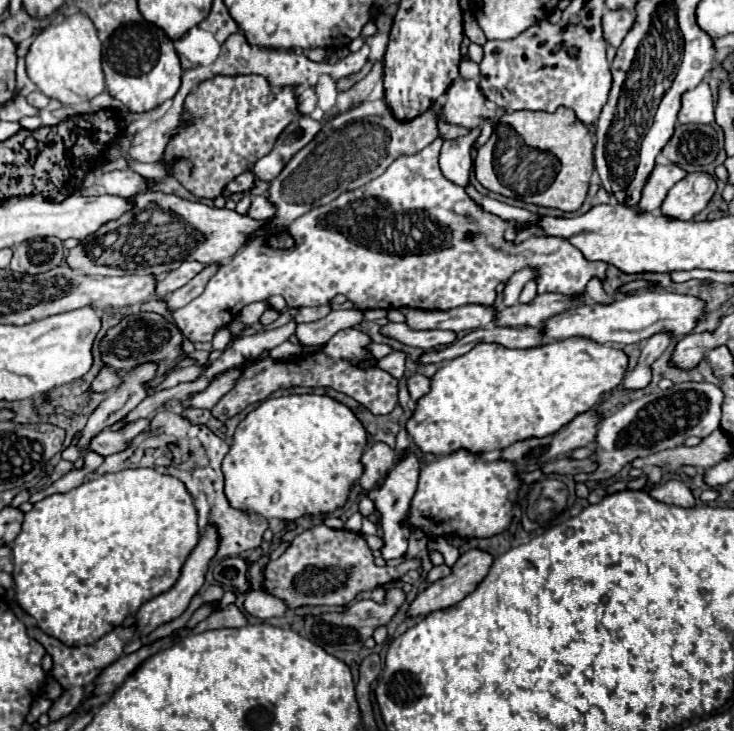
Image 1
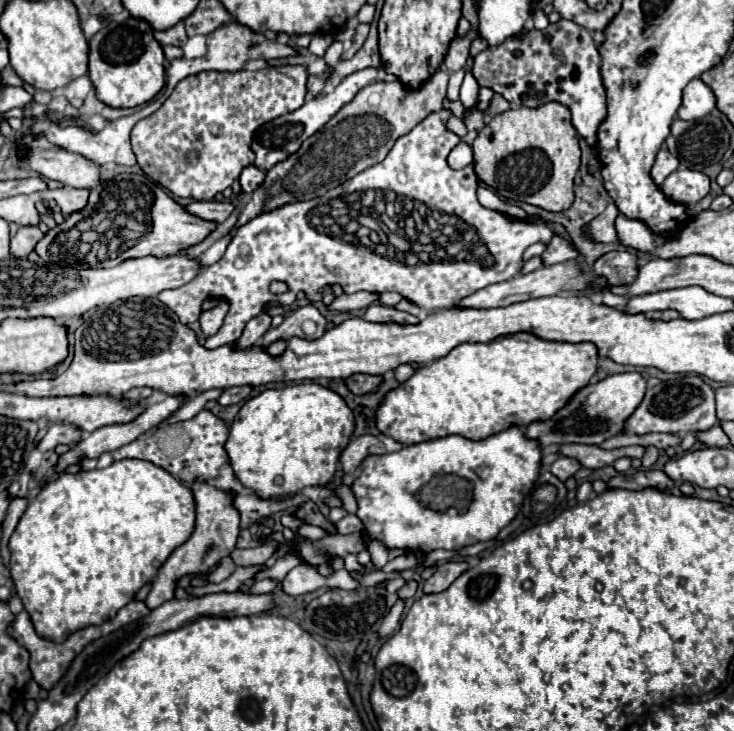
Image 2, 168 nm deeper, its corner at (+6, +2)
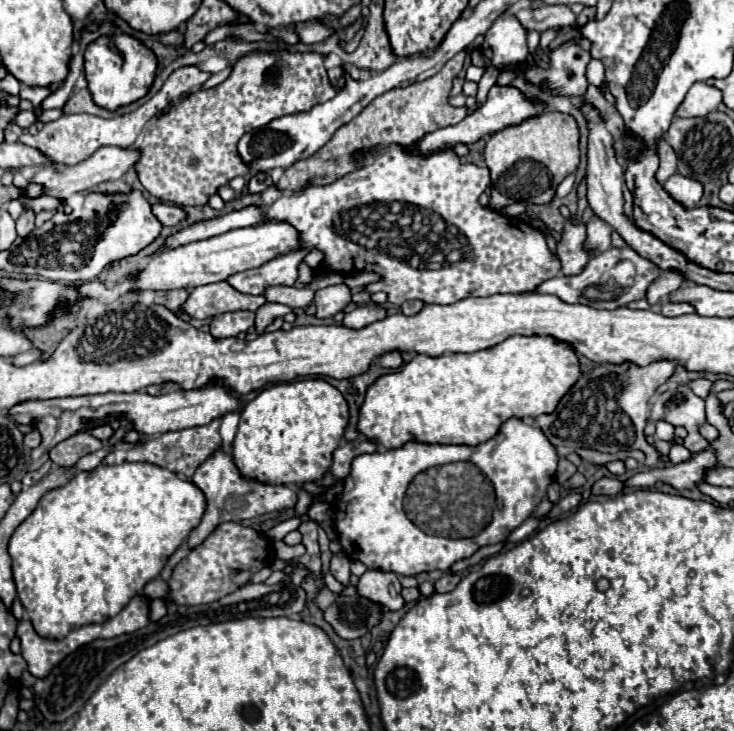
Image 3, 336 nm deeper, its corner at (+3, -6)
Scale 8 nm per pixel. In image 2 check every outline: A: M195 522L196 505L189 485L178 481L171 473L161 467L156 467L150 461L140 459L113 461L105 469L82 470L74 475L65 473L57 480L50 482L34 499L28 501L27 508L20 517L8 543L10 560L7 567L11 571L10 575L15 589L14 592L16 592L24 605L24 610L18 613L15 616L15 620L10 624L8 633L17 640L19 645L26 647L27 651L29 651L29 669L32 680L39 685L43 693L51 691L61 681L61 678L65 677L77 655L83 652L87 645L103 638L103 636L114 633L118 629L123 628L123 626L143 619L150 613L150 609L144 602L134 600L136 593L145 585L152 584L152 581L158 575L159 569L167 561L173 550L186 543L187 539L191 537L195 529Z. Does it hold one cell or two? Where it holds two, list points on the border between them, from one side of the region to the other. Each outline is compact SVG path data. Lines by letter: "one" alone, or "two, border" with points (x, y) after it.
A: two, border (133, 600), (111, 618), (76, 630), (61, 642), (51, 641), (37, 633), (24, 609)

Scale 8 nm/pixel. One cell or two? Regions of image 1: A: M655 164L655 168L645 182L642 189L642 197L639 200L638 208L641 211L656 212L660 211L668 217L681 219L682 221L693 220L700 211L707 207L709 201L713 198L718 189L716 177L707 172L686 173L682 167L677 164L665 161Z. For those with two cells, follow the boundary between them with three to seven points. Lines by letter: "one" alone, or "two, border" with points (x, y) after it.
A: two, border (688, 174), (681, 178), (666, 193), (658, 208), (659, 210)

